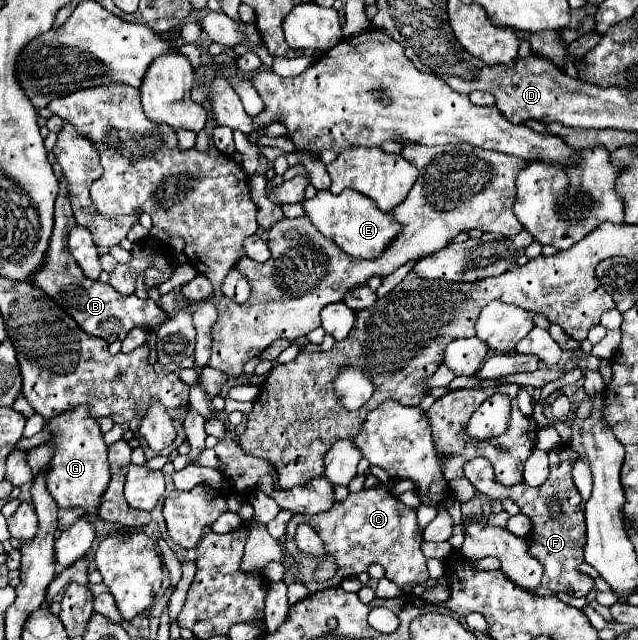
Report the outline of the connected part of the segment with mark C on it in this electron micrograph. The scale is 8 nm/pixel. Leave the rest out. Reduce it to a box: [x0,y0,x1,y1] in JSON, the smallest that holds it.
[305,487,429,594]

